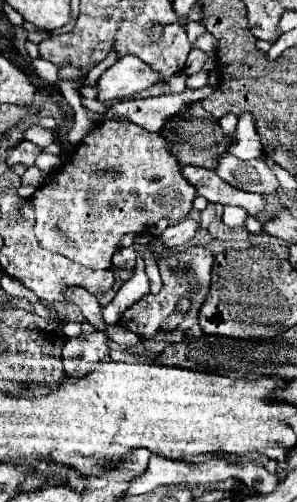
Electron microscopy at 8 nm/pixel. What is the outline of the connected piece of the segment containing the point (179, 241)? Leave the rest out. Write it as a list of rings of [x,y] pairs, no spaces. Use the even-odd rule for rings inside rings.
[[[183,220],[183,222],[175,222],[171,226],[167,226],[167,230],[161,234],[161,244],[165,244],[167,248],[179,248],[185,246],[195,232],[201,228],[201,224],[197,220]]]

